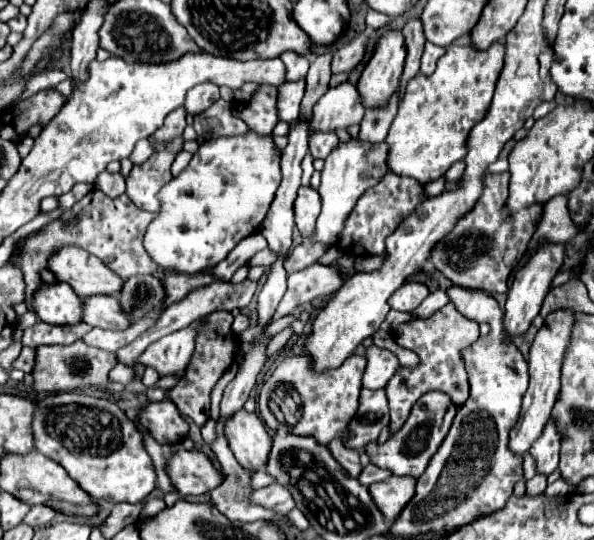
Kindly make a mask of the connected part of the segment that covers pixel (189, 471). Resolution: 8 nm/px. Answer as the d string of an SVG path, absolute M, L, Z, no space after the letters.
M177 450L175 454L171 454L167 474L175 490L183 496L205 494L219 486L223 480L221 472L215 470L211 460L197 450Z

